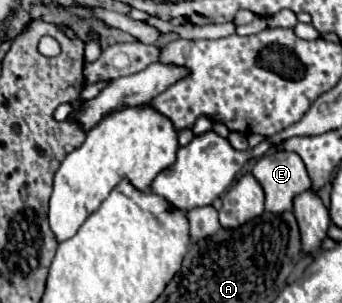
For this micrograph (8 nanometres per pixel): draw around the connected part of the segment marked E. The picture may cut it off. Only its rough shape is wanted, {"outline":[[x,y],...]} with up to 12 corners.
{"outline":[[270,151],[252,175],[268,213],[294,209],[310,187],[296,153]]}

